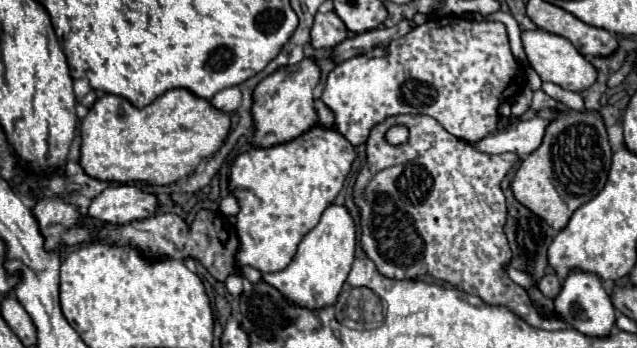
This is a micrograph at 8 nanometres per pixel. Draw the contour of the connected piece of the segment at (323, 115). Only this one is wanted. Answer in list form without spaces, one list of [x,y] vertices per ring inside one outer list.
[[[316,102],[314,108],[316,108],[316,114],[318,114],[318,126],[332,128],[334,126],[334,114],[322,102]]]

